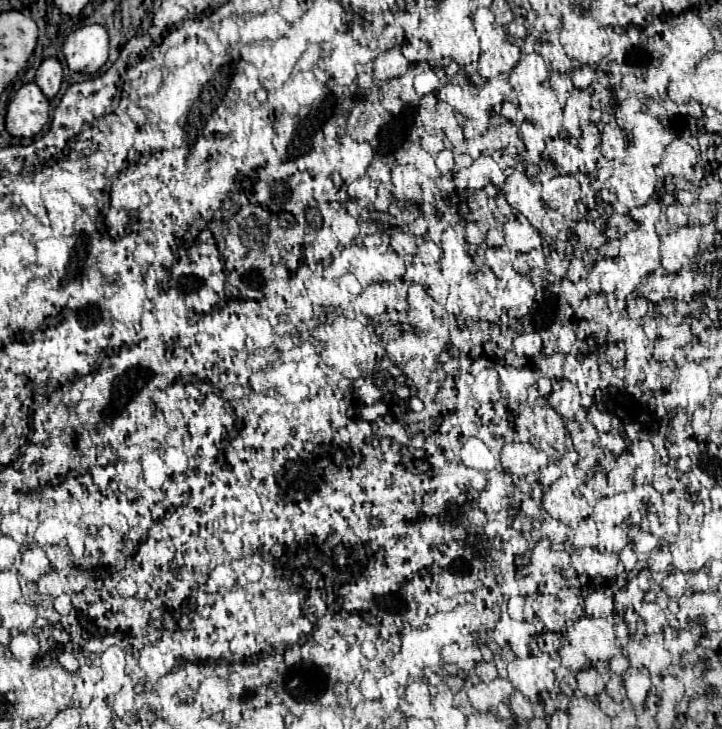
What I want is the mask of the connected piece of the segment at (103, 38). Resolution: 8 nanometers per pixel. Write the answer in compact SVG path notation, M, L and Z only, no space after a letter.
M100 25L76 29L64 41L64 57L70 71L96 73L108 61L108 35Z

